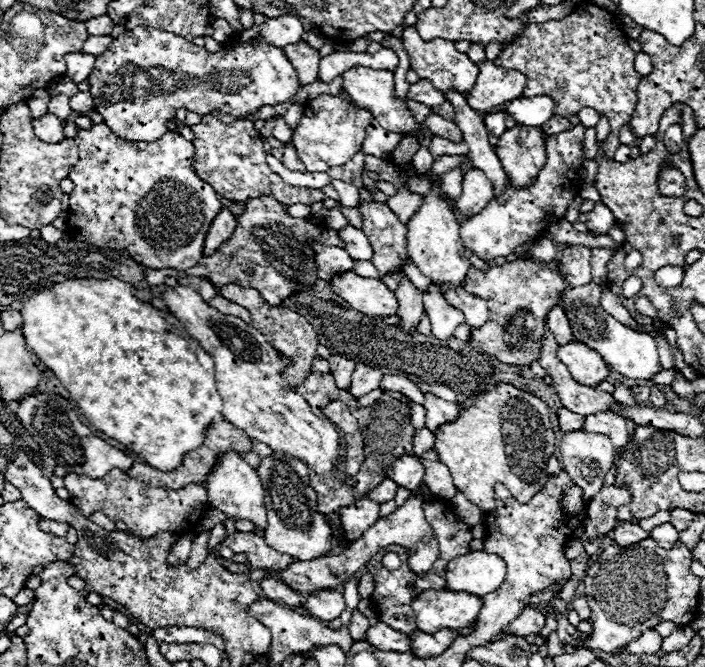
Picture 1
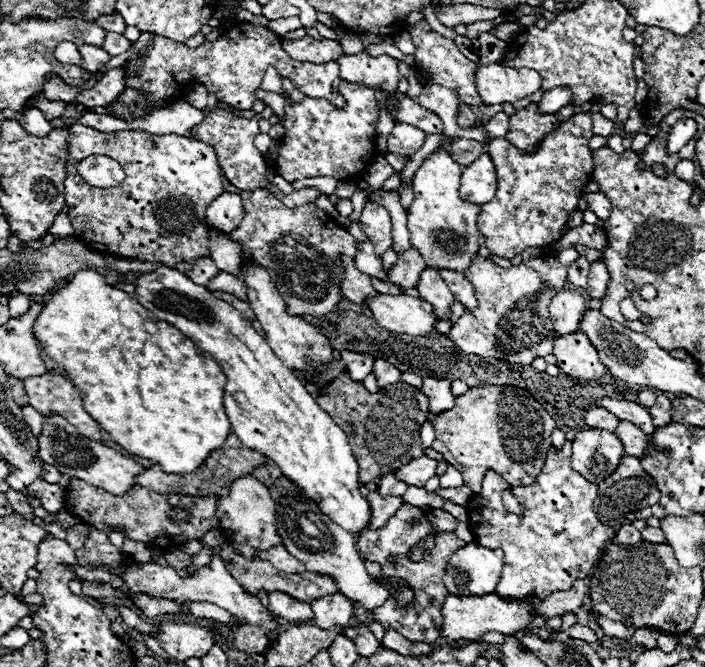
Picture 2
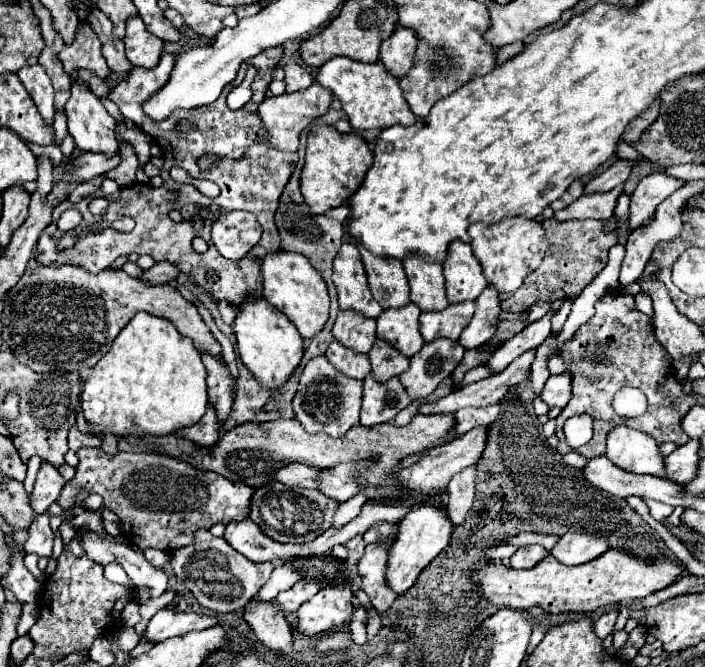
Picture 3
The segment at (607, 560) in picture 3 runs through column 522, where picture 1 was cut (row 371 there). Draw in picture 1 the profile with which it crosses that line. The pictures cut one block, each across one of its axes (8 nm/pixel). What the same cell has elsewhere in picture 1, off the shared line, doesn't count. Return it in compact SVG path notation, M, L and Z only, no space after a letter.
M570 342L566 346L560 346L558 356L568 366L572 378L578 384L596 388L610 374L610 368L604 364L604 360L598 356L598 352L594 352L586 344Z

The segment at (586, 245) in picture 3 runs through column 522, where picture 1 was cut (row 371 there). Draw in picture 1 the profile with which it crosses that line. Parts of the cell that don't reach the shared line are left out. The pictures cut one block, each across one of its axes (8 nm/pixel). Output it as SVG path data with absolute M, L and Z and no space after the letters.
M226 284L220 292L220 296L244 306L250 314L252 314L252 328L256 328L258 332L264 332L266 340L272 344L272 348L276 348L276 352L280 352L280 356L290 358L292 364L284 364L284 378L288 380L290 388L296 388L298 384L302 384L302 380L312 372L312 362L318 356L316 348L318 348L318 336L312 328L310 322L306 322L304 316L300 316L298 312L292 312L288 308L282 306L270 306L266 300L262 300L262 296L252 290L252 288L242 288L238 284Z

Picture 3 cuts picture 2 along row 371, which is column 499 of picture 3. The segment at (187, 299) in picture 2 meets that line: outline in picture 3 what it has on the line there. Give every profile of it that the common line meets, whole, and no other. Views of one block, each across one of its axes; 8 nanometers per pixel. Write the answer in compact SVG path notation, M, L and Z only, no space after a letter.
M524 216L504 218L498 224L472 224L468 230L472 236L472 250L478 262L482 264L484 276L492 286L496 286L500 292L514 292L522 286L524 278L540 266L544 254L546 254L546 234L538 220L530 220Z

